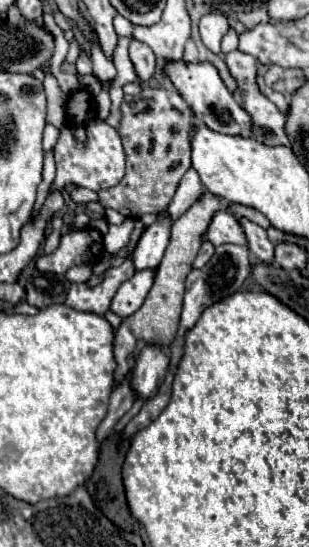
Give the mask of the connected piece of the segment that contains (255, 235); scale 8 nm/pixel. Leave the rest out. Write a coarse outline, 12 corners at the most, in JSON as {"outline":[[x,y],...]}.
{"outline":[[239,216],[247,248],[261,262],[273,262],[273,244],[261,226]]}

